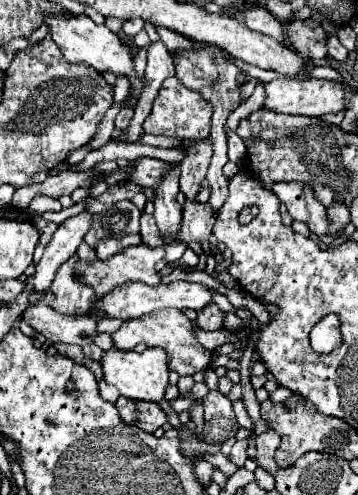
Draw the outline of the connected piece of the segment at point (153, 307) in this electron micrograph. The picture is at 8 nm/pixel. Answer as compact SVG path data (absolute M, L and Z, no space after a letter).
M141 281L129 283L129 285L121 285L117 289L113 289L111 293L101 297L101 305L105 305L105 311L109 313L109 317L119 317L119 319L139 319L143 315L151 315L155 311L161 309L195 309L201 311L203 307L207 307L209 303L213 303L213 295L217 291L199 283L189 283L189 281L175 281L169 285L145 285Z

